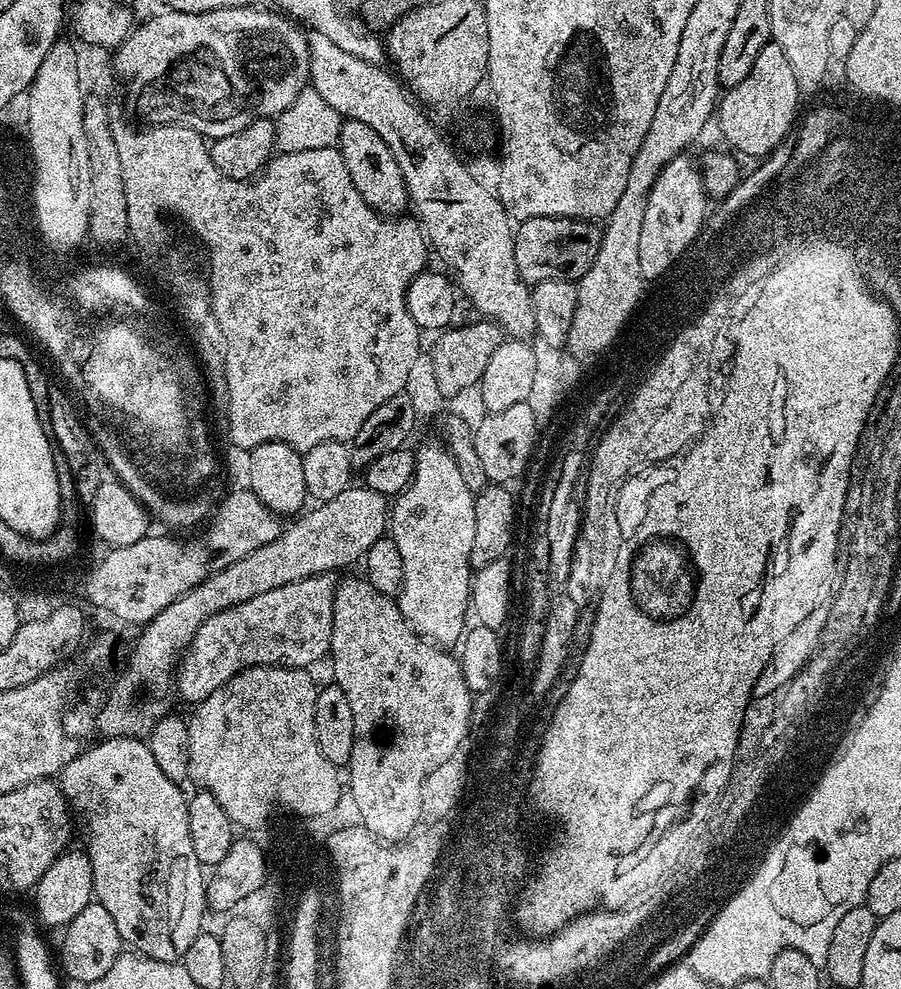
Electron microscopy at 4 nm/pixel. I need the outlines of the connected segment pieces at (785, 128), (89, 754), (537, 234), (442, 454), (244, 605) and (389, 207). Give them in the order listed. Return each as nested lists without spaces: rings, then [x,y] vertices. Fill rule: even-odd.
[[[771,42],[764,44],[758,58],[754,58],[750,74],[746,74],[746,78],[742,78],[738,86],[727,89],[719,97],[718,120],[720,116],[720,132],[729,144],[727,147],[737,148],[732,150],[741,157],[769,156],[793,131],[798,120],[796,107],[800,100],[802,94],[798,90],[794,70],[790,70],[790,62],[786,62],[786,54],[782,54],[782,46]]]
[[[109,736],[101,741],[101,744],[96,744],[93,748],[85,747],[81,750],[58,774],[58,783],[62,794],[68,799],[69,809],[78,817],[79,823],[80,820],[84,823],[84,828],[88,831],[86,851],[94,874],[92,890],[95,903],[106,906],[106,911],[114,918],[114,926],[118,926],[121,941],[129,949],[135,950],[139,955],[171,964],[183,961],[186,950],[190,950],[190,942],[194,942],[194,938],[198,938],[205,927],[204,912],[206,913],[206,872],[198,862],[198,854],[194,854],[194,842],[190,842],[188,800],[180,793],[181,785],[175,780],[166,778],[158,762],[154,762],[154,754],[150,754],[143,739],[134,736]]]
[[[543,216],[542,218],[530,218],[529,220],[521,220],[515,225],[512,241],[514,242],[514,266],[518,270],[518,274],[524,279],[524,283],[531,286],[538,282],[547,282],[549,278],[558,278],[559,280],[570,280],[578,282],[586,274],[586,270],[590,270],[590,266],[596,257],[596,244],[594,236],[592,240],[593,225],[587,220],[575,220],[574,218],[558,218],[557,216]]]
[[[437,442],[415,449],[412,481],[395,497],[390,508],[390,535],[398,546],[398,554],[402,554],[404,580],[400,583],[398,593],[400,612],[417,634],[437,646],[459,645],[470,620],[474,575],[470,546],[474,546],[475,501],[475,495],[466,486],[466,478],[462,478],[462,470],[458,470],[458,462],[448,453],[443,443]]]
[[[325,574],[323,576],[311,576],[310,578],[302,578],[298,582],[290,582],[286,586],[278,586],[278,590],[270,590],[266,594],[258,594],[258,598],[242,602],[233,608],[227,608],[221,612],[215,612],[213,616],[208,616],[206,622],[202,622],[198,626],[196,636],[193,637],[191,644],[184,649],[179,661],[178,671],[174,676],[174,688],[184,700],[189,700],[192,706],[205,700],[210,694],[214,694],[214,690],[222,687],[231,676],[236,676],[244,669],[255,666],[283,666],[285,668],[299,668],[301,670],[311,669],[311,664],[316,664],[320,659],[329,655],[332,647],[332,627],[334,626],[334,598],[336,597],[336,585],[338,583],[337,577],[332,574]]]
[[[345,119],[340,125],[339,150],[342,162],[346,162],[346,170],[350,170],[350,182],[354,182],[354,190],[362,194],[364,201],[375,212],[385,218],[395,217],[403,208],[409,207],[406,182],[402,178],[402,170],[398,170],[398,162],[394,162],[394,154],[390,154],[390,146],[366,126],[366,122]]]

